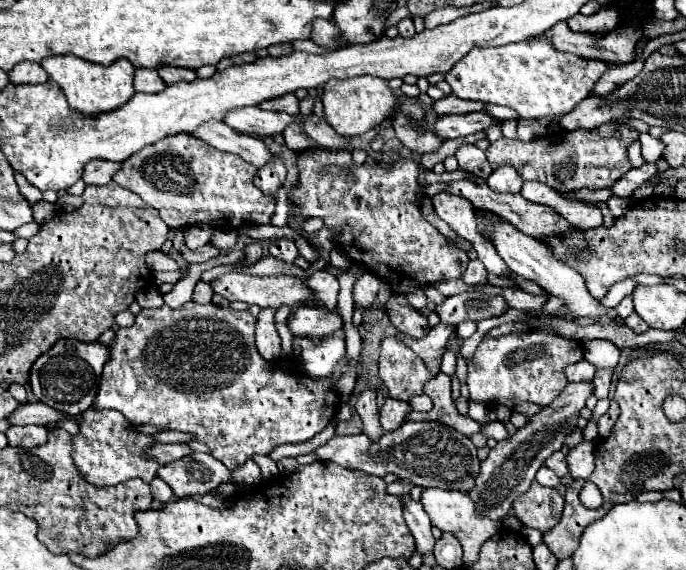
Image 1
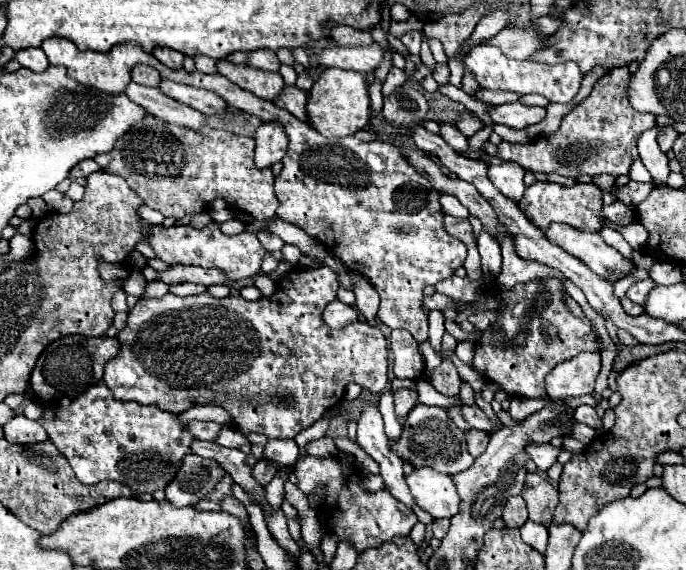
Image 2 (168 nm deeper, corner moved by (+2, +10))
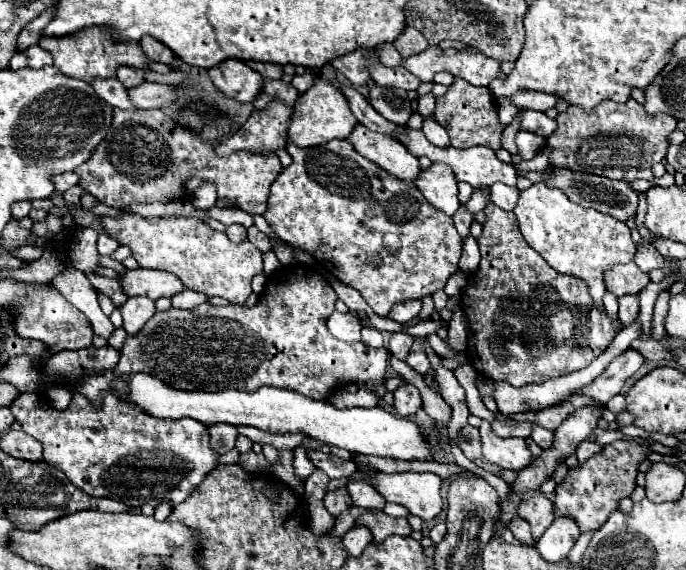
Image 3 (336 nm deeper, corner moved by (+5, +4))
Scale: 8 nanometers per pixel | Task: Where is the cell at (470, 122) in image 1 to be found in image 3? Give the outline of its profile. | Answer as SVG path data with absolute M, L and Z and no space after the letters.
M534 110L522 112L522 130L528 130L528 132L548 138L556 128L558 128L556 120L548 118L544 112L534 112Z

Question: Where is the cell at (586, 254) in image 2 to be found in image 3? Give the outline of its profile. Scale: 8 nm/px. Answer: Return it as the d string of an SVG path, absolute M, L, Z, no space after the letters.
M634 262L618 264L610 272L606 272L606 288L616 296L624 294L638 294L650 282L650 274L642 272Z

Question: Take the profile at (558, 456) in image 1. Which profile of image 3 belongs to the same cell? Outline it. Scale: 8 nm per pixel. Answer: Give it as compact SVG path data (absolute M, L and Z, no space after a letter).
M482 422L480 434L484 458L500 468L522 470L534 460L524 438L500 438L492 432L492 426L488 422Z

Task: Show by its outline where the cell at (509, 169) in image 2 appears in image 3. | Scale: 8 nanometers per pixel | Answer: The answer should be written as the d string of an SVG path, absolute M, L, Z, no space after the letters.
M496 182L494 186L490 186L490 200L496 206L500 206L502 210L514 210L514 206L518 202L518 188Z

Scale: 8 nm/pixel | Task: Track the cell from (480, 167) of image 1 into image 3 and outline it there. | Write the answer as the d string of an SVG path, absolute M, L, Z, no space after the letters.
M426 118L424 124L422 124L422 132L426 134L426 138L434 144L434 146L440 146L440 148L448 148L450 146L450 138L448 138L448 132L432 118Z

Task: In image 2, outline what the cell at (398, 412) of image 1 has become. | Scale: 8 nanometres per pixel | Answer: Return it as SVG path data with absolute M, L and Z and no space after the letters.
M403 388L403 390L395 390L393 398L395 398L395 414L403 422L405 416L409 414L409 410L417 404L417 392Z

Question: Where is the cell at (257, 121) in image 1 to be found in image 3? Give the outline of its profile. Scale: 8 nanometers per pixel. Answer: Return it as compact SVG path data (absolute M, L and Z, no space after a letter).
M144 82L142 86L128 90L128 94L130 94L130 102L134 102L134 106L138 106L142 110L164 108L176 100L176 90L172 86L166 86L166 84Z

